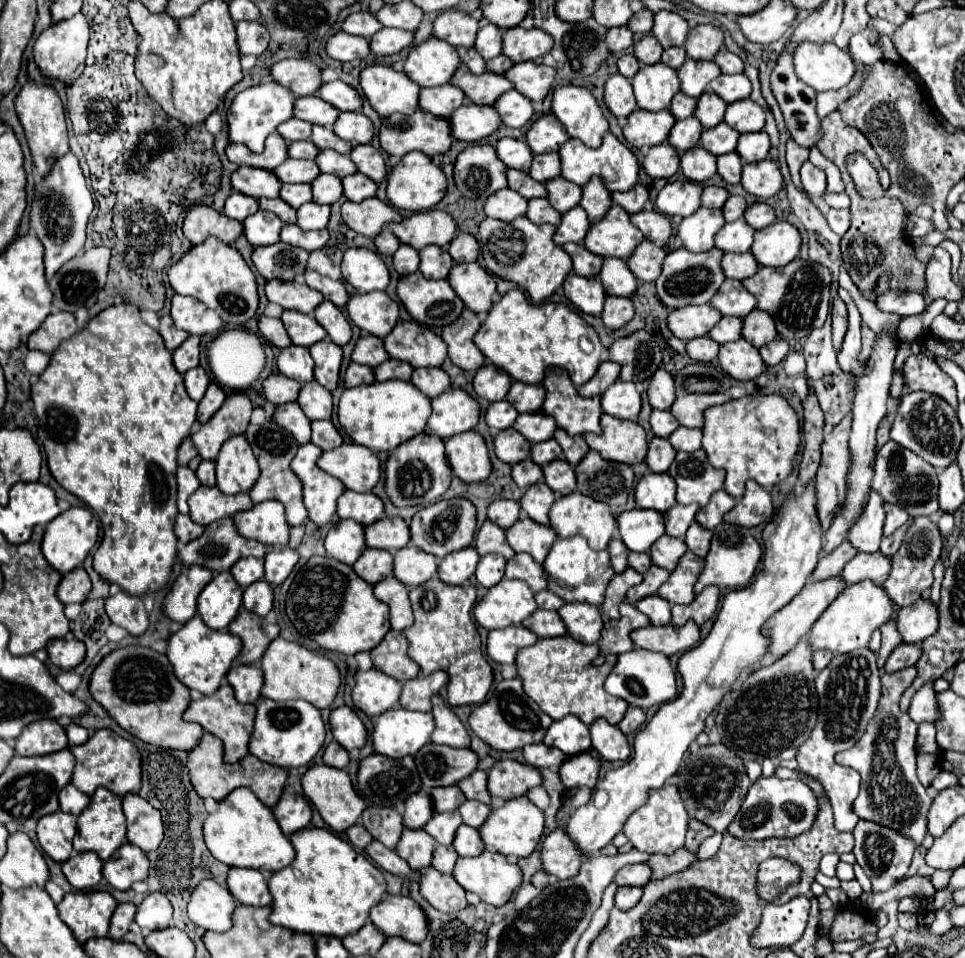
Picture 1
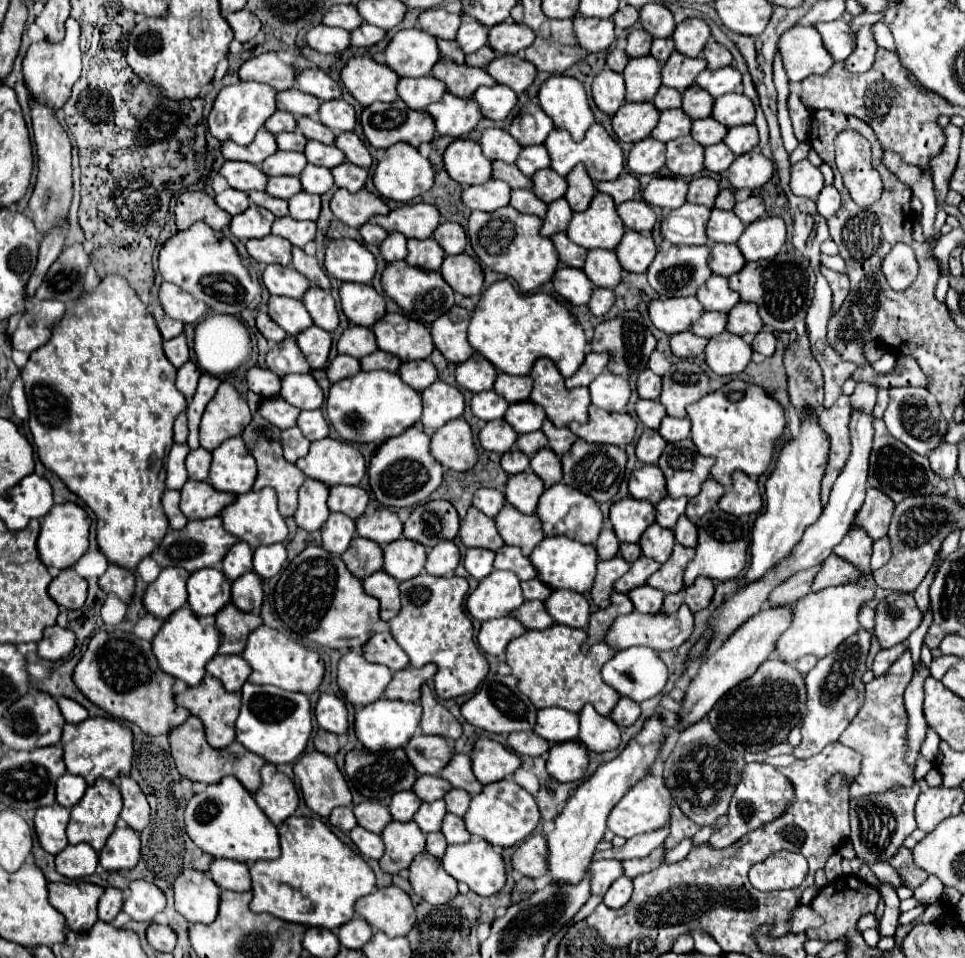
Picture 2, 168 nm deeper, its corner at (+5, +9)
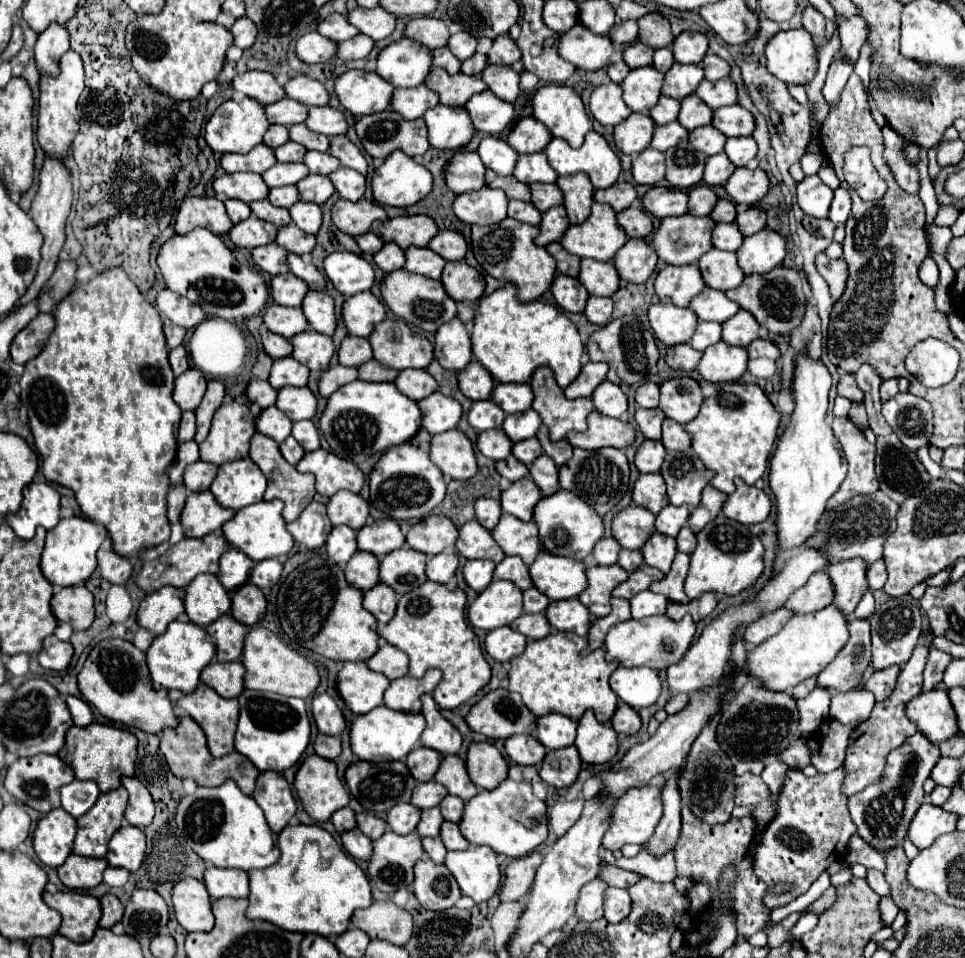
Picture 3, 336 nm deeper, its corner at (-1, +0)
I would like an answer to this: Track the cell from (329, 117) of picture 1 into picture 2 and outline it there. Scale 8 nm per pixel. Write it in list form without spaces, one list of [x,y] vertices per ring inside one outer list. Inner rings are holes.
[[[290,88],[276,94],[276,108],[294,116],[316,118],[316,108],[320,108],[320,100],[316,100],[316,96],[300,92],[298,88]]]

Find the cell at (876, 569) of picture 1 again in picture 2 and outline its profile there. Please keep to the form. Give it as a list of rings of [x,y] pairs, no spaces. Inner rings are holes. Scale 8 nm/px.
[[[836,554],[828,556],[828,560],[822,562],[822,570],[814,576],[812,582],[812,592],[830,588],[830,586],[842,586],[842,584],[850,584],[850,582],[858,582],[860,578],[856,576],[856,568],[852,568],[850,564],[844,564],[844,560],[840,560]]]

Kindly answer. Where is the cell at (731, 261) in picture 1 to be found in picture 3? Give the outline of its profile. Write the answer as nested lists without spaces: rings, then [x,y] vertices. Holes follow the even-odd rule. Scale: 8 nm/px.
[[[710,249],[700,259],[698,267],[702,271],[702,277],[704,277],[706,285],[712,287],[712,289],[720,289],[720,291],[728,291],[728,289],[738,287],[742,283],[742,279],[746,277],[740,271],[736,253],[730,253],[730,251]]]

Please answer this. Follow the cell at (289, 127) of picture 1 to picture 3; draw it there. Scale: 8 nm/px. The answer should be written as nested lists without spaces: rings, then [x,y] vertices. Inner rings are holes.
[[[270,125],[270,129],[264,135],[264,143],[268,147],[272,147],[272,149],[276,149],[282,143],[286,143],[288,139],[290,139],[290,135],[288,135],[288,127],[286,125]]]

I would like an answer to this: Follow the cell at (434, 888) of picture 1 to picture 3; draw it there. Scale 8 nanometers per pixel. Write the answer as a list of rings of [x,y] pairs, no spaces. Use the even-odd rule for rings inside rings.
[[[420,859],[414,865],[414,895],[424,909],[442,911],[454,907],[462,897],[462,891],[444,865]]]

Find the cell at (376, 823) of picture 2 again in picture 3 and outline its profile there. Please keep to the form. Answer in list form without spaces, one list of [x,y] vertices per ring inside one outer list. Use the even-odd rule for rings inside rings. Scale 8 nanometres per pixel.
[[[360,813],[360,815],[356,815],[356,823],[358,823],[358,829],[364,835],[368,835],[370,839],[374,839],[374,841],[378,837],[382,837],[382,833],[388,829],[386,821],[380,819],[380,817],[376,817],[376,815],[372,815],[372,813]]]

